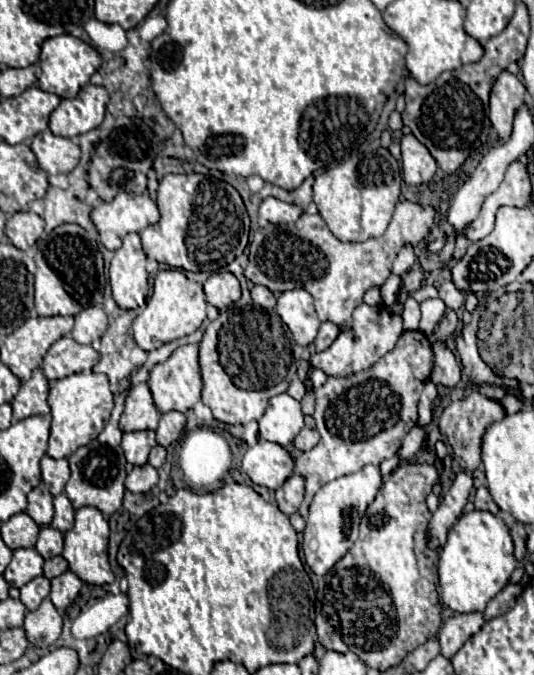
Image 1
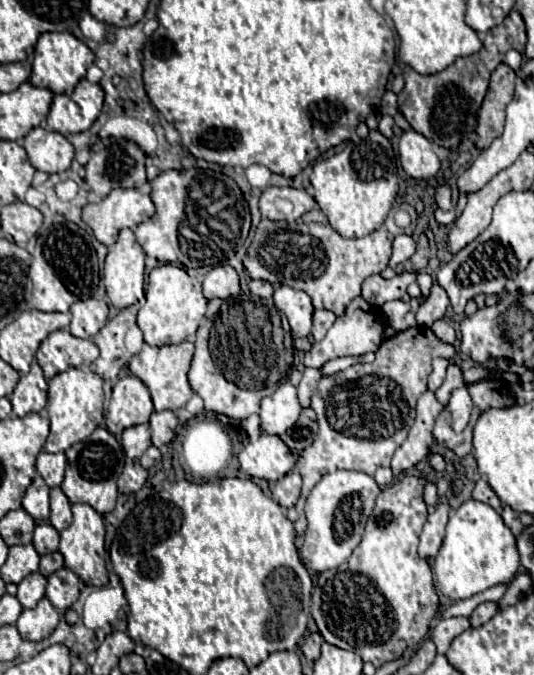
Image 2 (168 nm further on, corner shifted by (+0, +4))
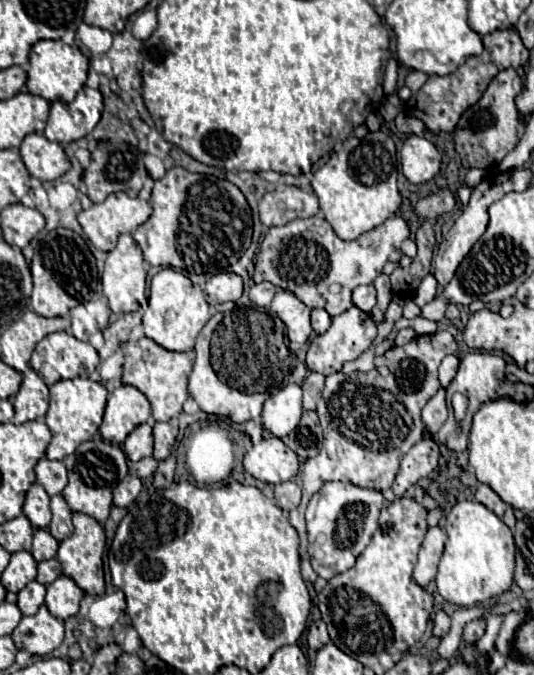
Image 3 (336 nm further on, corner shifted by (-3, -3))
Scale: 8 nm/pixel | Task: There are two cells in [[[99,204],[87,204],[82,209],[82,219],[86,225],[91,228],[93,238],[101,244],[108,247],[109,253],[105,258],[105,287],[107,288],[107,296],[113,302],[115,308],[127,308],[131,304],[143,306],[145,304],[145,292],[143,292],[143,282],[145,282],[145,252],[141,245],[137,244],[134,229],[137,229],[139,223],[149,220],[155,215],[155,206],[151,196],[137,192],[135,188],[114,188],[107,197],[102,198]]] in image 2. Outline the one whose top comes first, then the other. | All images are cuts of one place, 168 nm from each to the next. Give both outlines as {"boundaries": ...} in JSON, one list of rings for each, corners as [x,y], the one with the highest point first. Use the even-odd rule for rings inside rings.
{"boundaries":[[[[114,188],[99,204],[87,204],[82,219],[91,228],[93,238],[107,247],[117,241],[123,228],[137,229],[139,223],[155,215],[151,196],[135,188]]],[[[123,228],[119,231],[117,241],[112,247],[108,247],[109,253],[105,258],[105,287],[107,296],[113,302],[115,308],[127,308],[131,304],[143,306],[145,304],[145,292],[143,292],[143,282],[145,282],[145,252],[141,245],[137,244],[134,230]]]]}

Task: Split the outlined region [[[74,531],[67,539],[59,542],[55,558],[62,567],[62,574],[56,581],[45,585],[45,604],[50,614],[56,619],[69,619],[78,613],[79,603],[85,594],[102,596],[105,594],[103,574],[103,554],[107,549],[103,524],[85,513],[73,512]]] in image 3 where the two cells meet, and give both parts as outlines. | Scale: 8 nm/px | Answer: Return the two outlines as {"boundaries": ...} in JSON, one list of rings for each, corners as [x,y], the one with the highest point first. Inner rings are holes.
{"boundaries":[[[[73,512],[72,524],[74,531],[67,539],[59,542],[55,558],[58,558],[62,567],[62,574],[73,579],[74,583],[85,594],[102,596],[105,594],[105,580],[103,574],[103,554],[107,549],[103,524],[85,513]]],[[[63,574],[45,587],[46,608],[53,617],[65,620],[78,613],[79,603],[81,603],[85,593],[74,583],[73,579]]]]}

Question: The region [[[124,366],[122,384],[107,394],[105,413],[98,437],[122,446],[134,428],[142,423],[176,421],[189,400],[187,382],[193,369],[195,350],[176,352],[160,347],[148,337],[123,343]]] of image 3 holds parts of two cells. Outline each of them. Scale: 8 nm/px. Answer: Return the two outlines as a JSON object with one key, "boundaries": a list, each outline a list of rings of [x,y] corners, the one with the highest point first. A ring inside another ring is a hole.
{"boundaries":[[[[148,337],[129,340],[123,343],[124,366],[122,384],[136,387],[150,402],[151,418],[154,422],[176,421],[182,413],[183,406],[189,400],[187,382],[193,369],[195,350],[176,352],[160,347]]],[[[126,384],[115,387],[112,393],[107,394],[105,413],[99,427],[98,437],[114,445],[122,446],[124,439],[134,428],[139,427],[142,423],[152,423],[152,413],[148,398],[141,394],[141,391],[137,391],[136,387]]]]}

